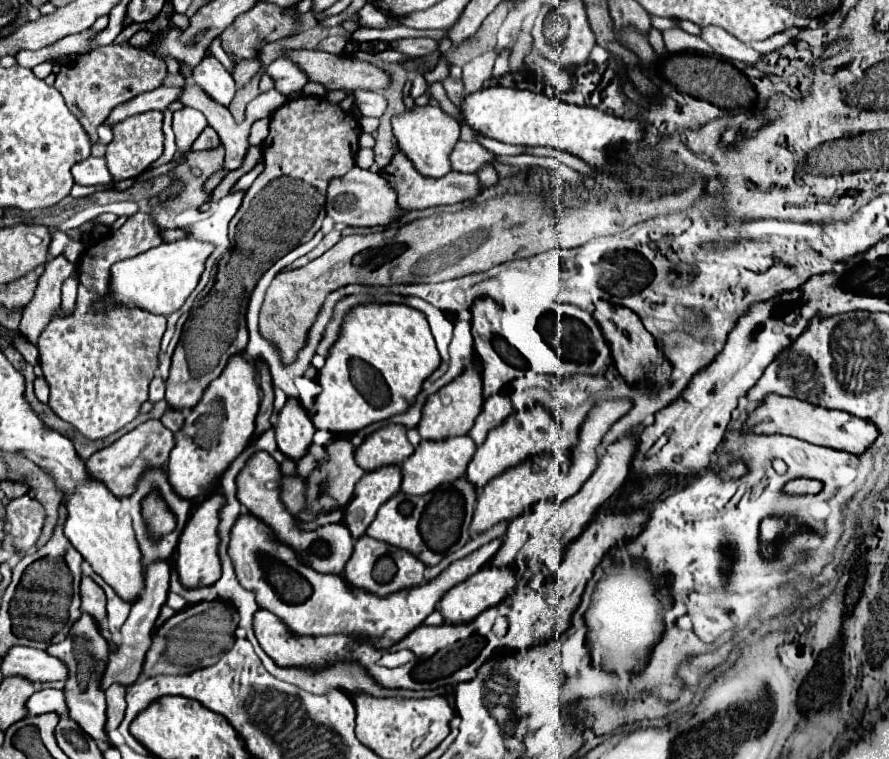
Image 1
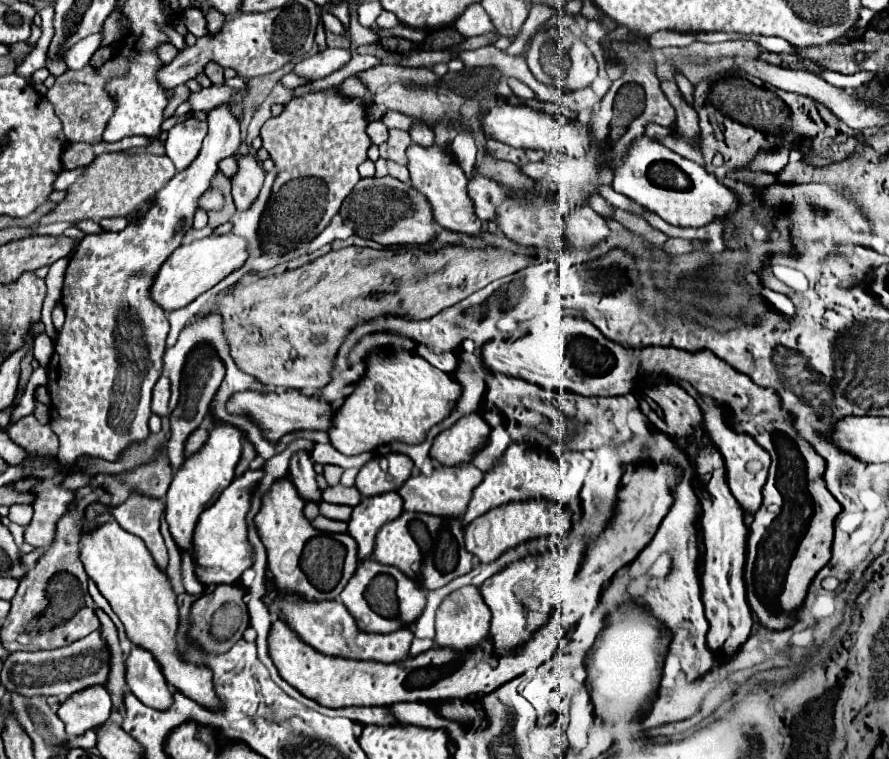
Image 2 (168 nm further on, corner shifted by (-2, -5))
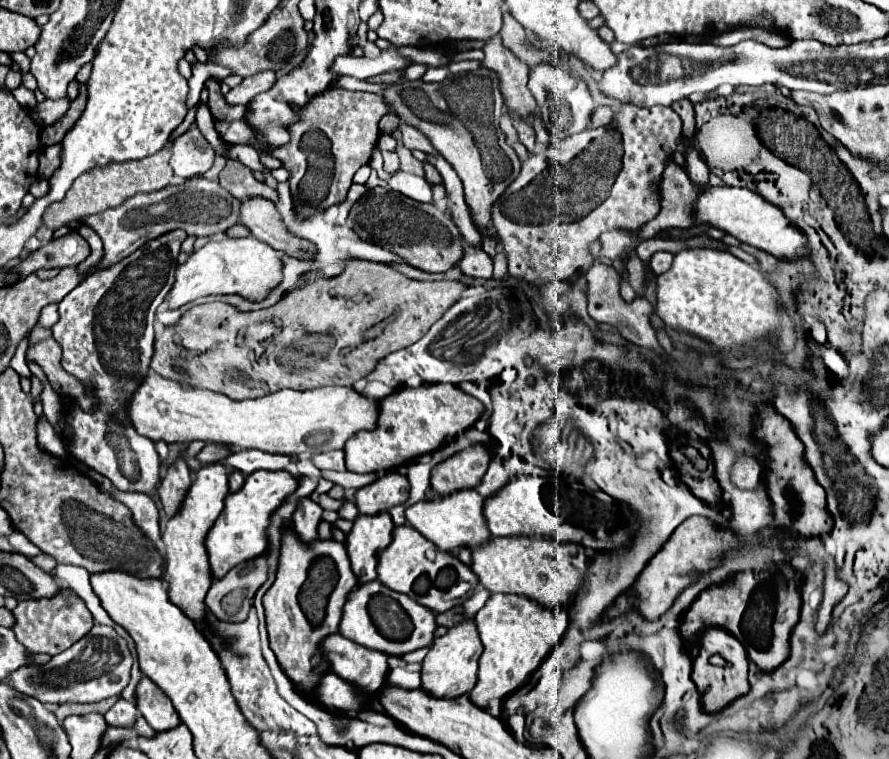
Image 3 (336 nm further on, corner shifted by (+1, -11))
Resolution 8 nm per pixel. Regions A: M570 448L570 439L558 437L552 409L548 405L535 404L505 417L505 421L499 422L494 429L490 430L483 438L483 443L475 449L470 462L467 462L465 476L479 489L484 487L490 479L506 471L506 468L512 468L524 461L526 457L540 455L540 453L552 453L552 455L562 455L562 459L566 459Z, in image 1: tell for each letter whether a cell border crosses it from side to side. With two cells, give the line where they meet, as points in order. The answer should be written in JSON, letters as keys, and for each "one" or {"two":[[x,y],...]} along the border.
{"A":"one"}

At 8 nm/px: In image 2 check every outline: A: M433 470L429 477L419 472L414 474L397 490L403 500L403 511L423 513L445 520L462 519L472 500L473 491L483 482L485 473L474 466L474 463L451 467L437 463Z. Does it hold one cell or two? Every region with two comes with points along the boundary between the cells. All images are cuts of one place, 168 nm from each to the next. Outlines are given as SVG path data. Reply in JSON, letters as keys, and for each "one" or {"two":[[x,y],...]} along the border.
{"A":"one"}

